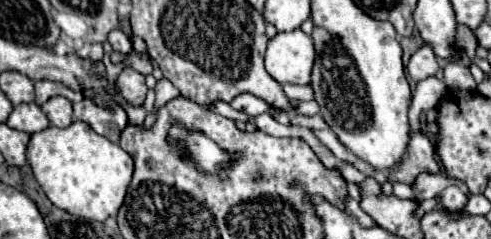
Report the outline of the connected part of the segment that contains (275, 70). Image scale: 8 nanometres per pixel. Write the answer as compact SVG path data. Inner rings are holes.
M301 28L277 32L265 52L265 68L279 84L309 84L315 42Z

